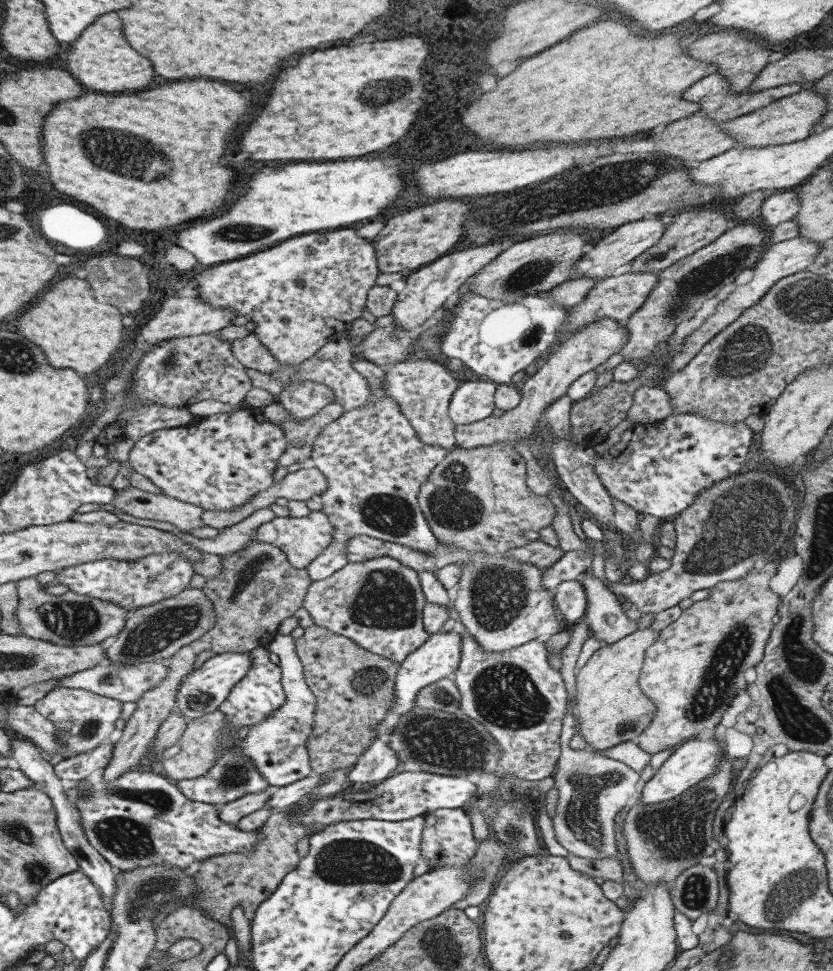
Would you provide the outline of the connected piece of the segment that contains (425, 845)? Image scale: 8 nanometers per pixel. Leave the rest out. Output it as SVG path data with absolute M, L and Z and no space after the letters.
M465 808L439 809L424 816L426 824L422 830L421 856L429 870L448 868L469 861L478 850L468 810Z

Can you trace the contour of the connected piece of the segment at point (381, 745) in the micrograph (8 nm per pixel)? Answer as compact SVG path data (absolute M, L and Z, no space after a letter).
M379 736L366 748L366 753L358 758L347 776L351 784L368 784L383 782L396 771L400 761L392 748L388 747L384 736Z

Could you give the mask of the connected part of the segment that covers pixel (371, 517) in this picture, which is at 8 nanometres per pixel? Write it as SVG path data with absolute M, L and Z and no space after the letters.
M368 335L356 337L356 339L349 340L349 345L354 354L353 367L363 375L371 388L370 404L350 410L344 416L328 424L316 438L311 452L310 464L322 471L329 484L326 492L318 497L318 501L323 504L321 510L335 528L335 538L328 545L328 549L305 568L313 581L324 580L349 563L346 543L349 538L356 535L368 535L386 542L400 544L424 553L424 555L434 555L439 545L420 508L417 494L437 464L442 462L442 459L446 458L456 446L444 449L420 440L410 421L400 412L398 404L385 395L384 368L355 356L357 347L362 346L366 338Z

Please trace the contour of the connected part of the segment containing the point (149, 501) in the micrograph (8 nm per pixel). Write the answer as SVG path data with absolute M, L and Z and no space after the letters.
M132 485L115 490L111 505L136 518L170 522L186 533L203 525L201 516L205 511L200 506L182 502L164 493L154 494Z

